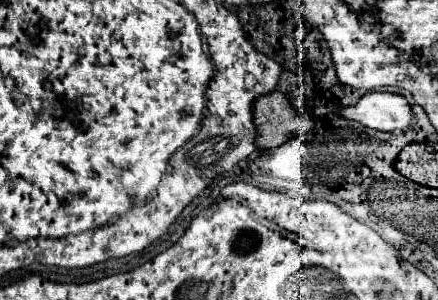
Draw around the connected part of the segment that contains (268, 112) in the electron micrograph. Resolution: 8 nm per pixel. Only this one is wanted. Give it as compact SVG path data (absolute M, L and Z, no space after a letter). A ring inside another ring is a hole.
M269 92L263 94L255 100L253 106L253 122L257 124L257 148L277 148L283 142L287 142L289 138L293 138L295 134L307 132L313 128L313 118L303 118L297 114L297 110L293 108L291 100L287 96L283 96L281 92Z

